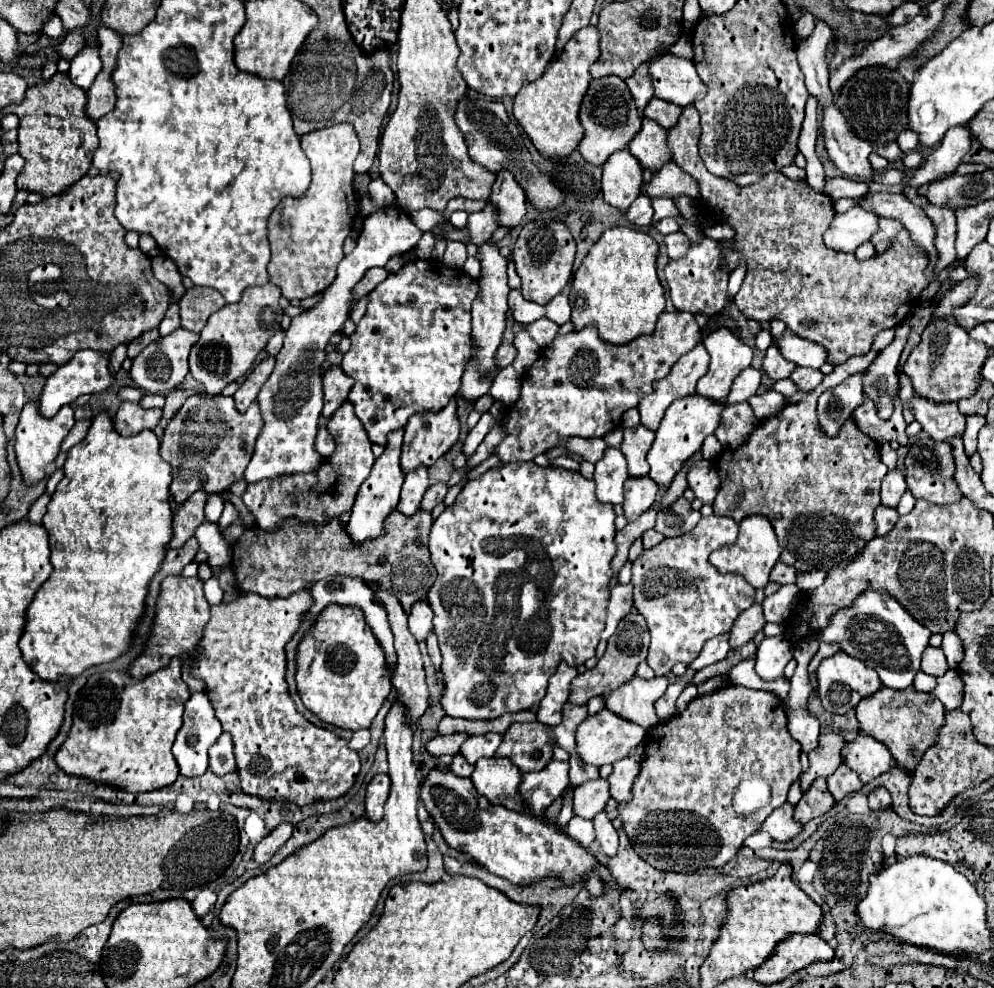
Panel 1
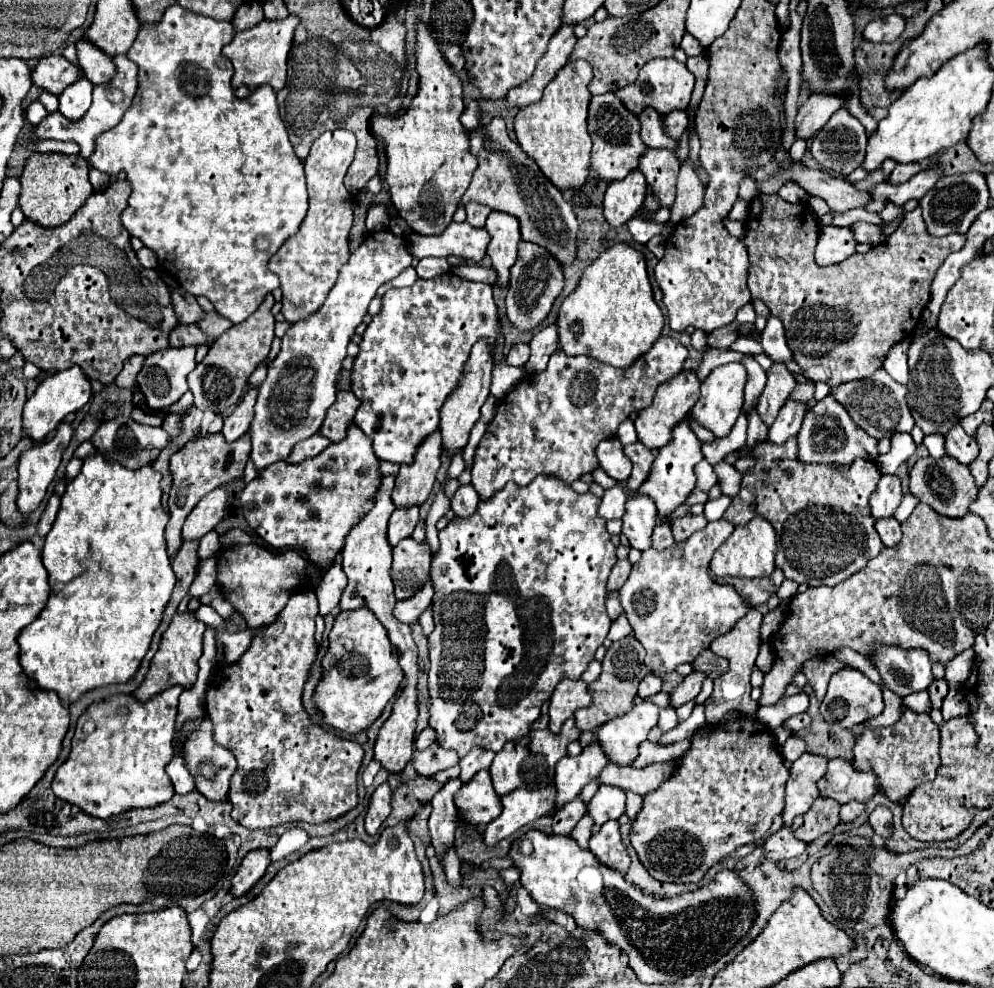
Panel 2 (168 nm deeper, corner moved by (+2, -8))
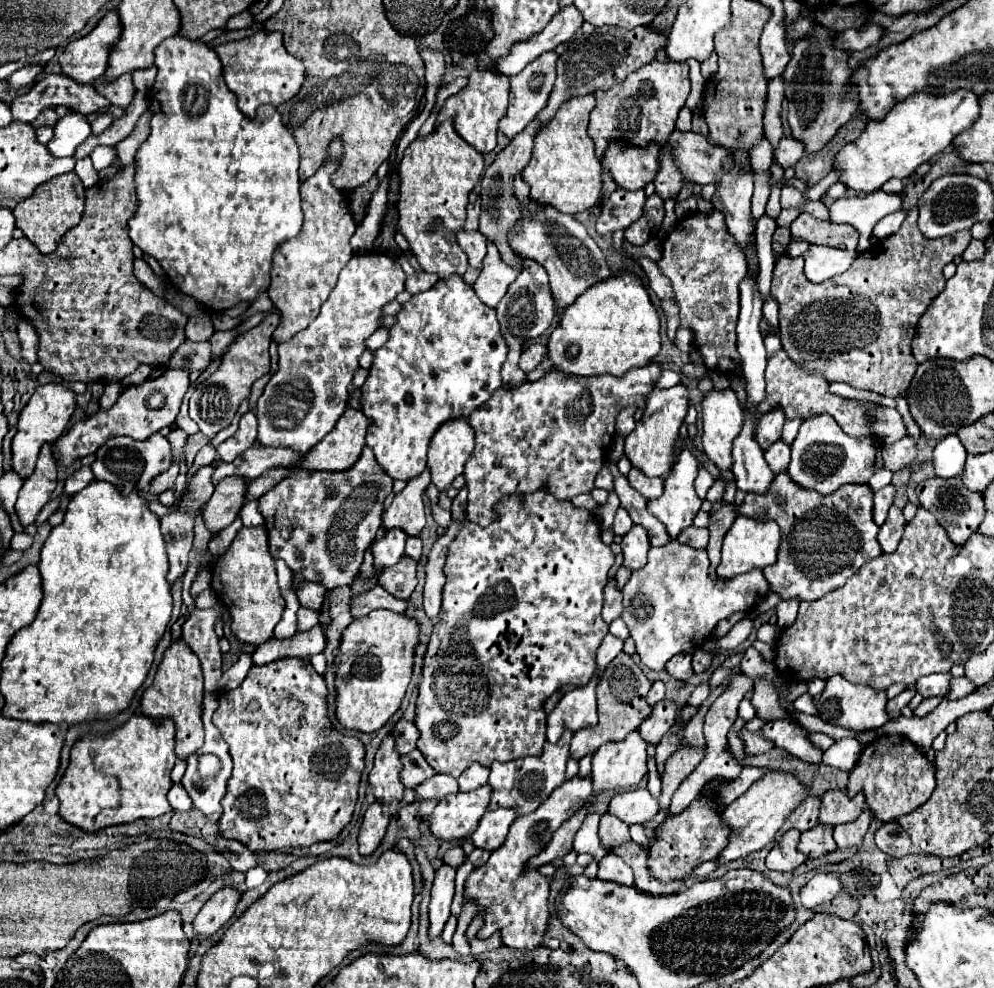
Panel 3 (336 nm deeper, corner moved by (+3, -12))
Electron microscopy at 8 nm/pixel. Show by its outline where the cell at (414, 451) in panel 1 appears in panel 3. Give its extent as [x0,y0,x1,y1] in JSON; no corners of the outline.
[383,469,431,535]

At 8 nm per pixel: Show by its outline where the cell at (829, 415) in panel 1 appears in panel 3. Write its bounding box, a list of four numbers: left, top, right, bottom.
[787,413,881,495]

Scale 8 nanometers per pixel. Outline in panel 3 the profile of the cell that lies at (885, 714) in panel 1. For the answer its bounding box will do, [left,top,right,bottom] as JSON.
[847,735,935,821]

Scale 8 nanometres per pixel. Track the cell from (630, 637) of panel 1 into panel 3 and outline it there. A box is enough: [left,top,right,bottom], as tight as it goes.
[571,653,651,759]

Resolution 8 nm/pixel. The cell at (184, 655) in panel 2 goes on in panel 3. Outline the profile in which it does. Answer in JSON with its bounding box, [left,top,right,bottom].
[141,639,203,759]

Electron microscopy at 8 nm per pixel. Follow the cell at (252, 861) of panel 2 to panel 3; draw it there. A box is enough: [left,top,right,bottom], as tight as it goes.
[193,887,243,937]

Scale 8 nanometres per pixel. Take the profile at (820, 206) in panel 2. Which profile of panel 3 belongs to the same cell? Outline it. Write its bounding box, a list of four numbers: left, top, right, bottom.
[831,189,903,253]

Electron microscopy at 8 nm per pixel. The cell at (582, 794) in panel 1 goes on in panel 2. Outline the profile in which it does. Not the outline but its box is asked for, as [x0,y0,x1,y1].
[588,785,626,825]

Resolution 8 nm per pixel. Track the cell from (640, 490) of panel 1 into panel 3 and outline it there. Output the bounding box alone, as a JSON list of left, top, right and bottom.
[621,525,649,571]

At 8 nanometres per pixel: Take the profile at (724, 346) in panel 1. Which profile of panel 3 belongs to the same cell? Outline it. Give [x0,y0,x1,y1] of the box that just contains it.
[703,387,741,471]

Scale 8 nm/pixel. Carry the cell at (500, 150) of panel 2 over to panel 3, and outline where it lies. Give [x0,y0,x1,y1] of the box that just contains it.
[509,175,611,309]

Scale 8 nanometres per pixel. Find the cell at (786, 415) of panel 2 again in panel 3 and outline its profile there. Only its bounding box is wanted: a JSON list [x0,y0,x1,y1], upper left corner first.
[765,439,789,473]

